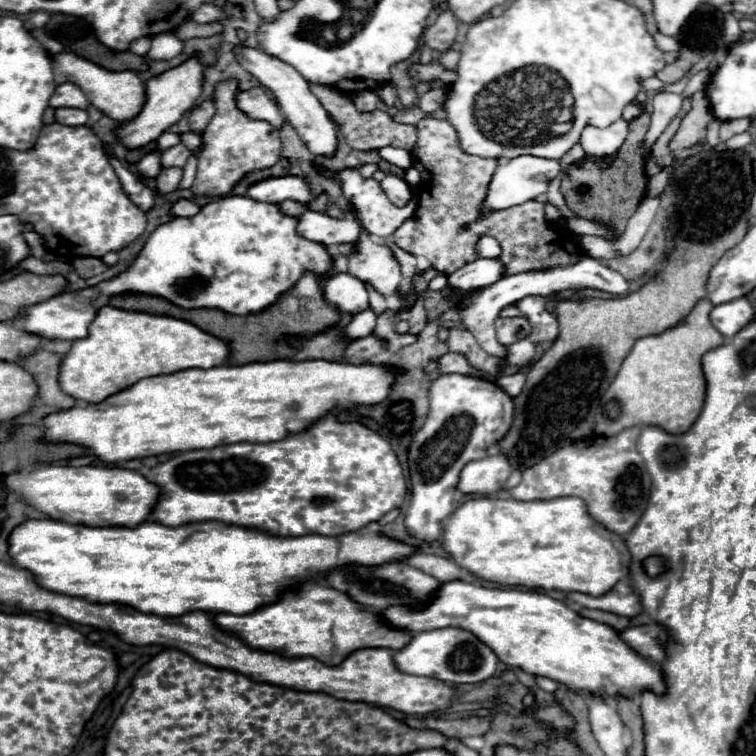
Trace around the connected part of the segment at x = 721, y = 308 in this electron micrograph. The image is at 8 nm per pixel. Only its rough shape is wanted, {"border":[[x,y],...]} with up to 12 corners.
{"border":[[747,298],[715,306],[711,324],[735,336],[755,318]]}

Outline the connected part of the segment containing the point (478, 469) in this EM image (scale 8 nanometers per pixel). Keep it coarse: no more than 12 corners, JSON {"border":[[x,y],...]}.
{"border":[[503,454],[469,462],[457,488],[463,494],[503,490],[511,466]]}

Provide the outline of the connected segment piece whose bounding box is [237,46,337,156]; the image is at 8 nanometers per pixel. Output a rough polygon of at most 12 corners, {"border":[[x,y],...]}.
{"border":[[237,48],[315,156],[337,150],[335,122],[289,64]]}

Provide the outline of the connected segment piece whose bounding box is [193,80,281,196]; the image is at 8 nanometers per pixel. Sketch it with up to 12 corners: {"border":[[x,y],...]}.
{"border":[[237,82],[215,88],[193,192],[227,194],[273,166],[279,130],[235,106]]}

